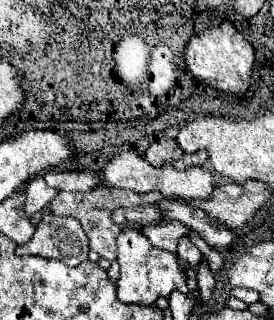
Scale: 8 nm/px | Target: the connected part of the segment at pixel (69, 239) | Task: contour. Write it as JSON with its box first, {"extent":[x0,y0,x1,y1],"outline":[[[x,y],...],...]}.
{"extent":[17,211,89,267],"outline":[[[45,211],[35,235],[29,243],[17,247],[17,255],[39,255],[45,259],[65,261],[75,267],[87,261],[89,241],[75,217],[57,217],[53,211]]]}

